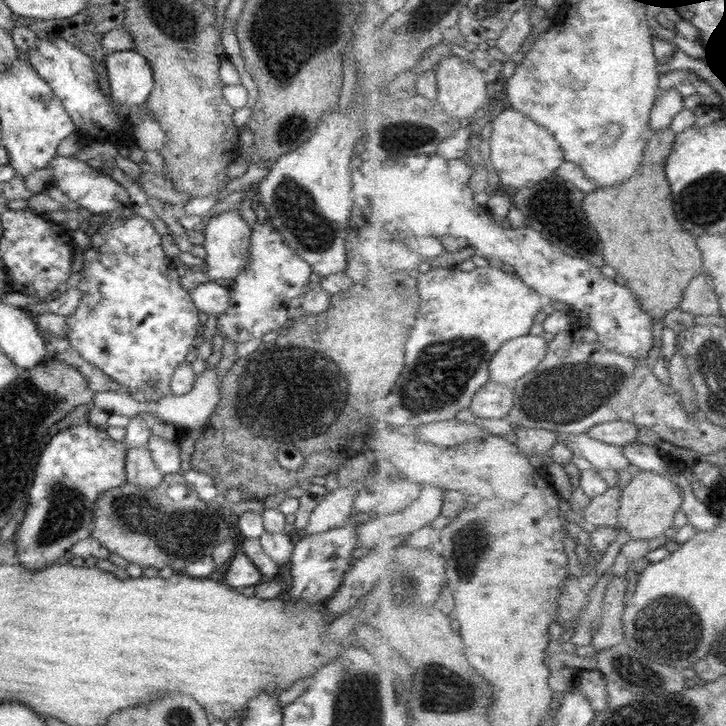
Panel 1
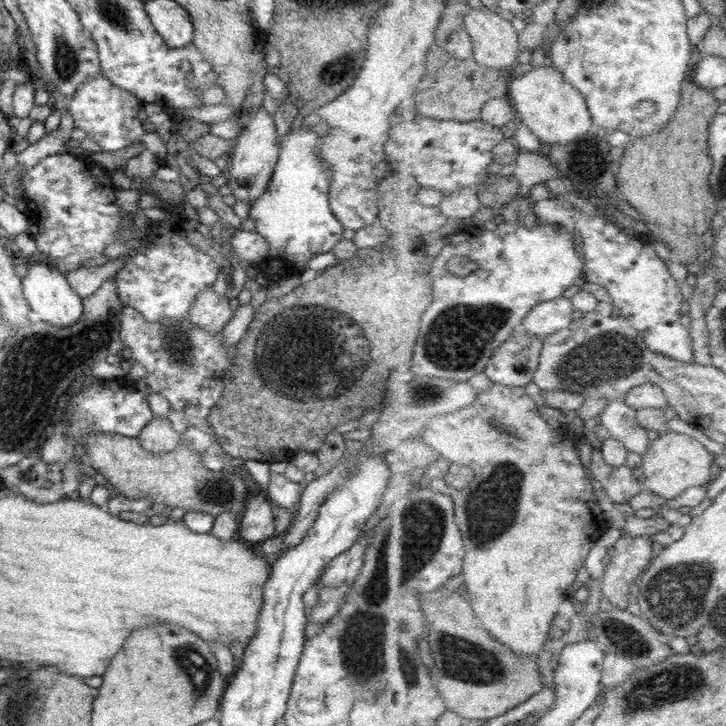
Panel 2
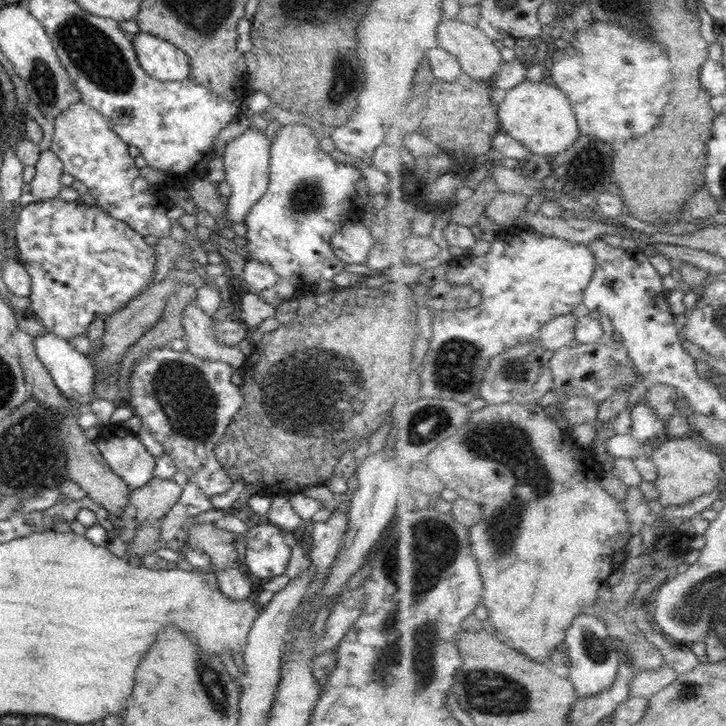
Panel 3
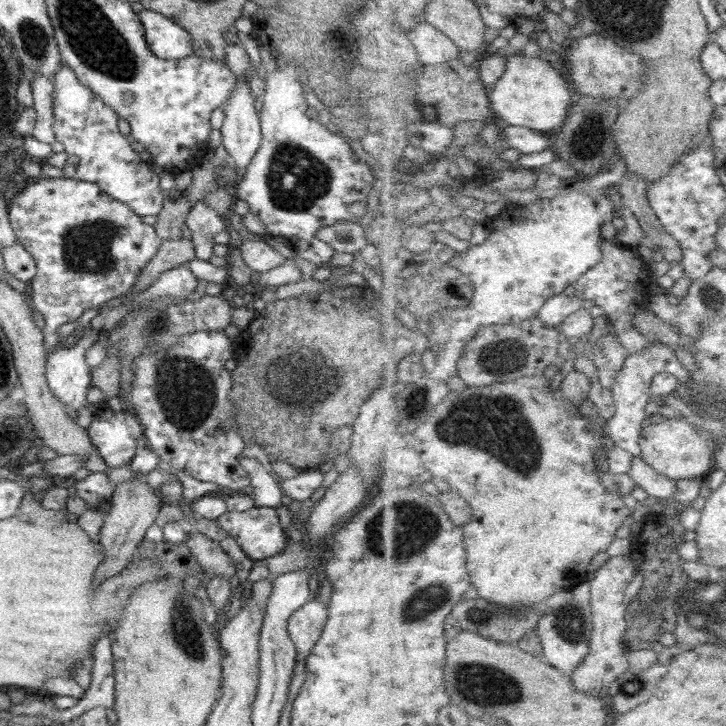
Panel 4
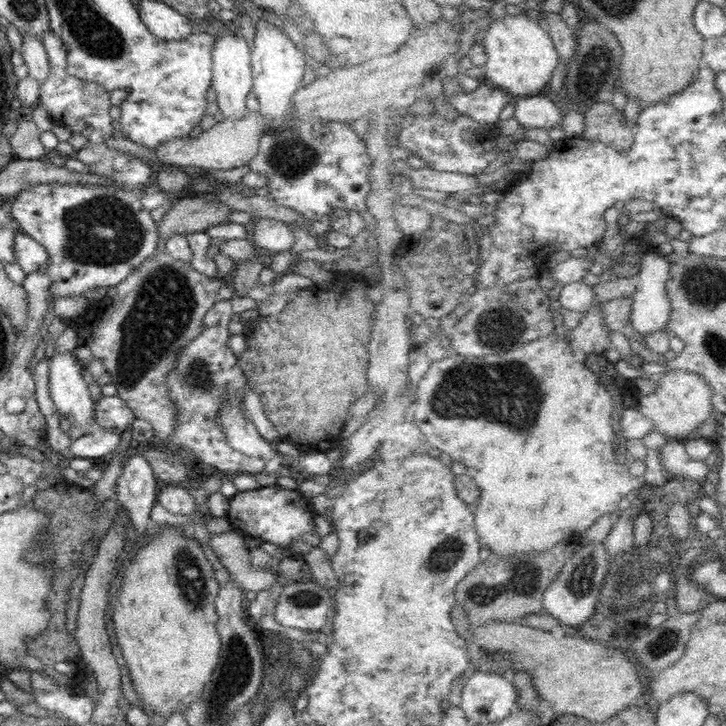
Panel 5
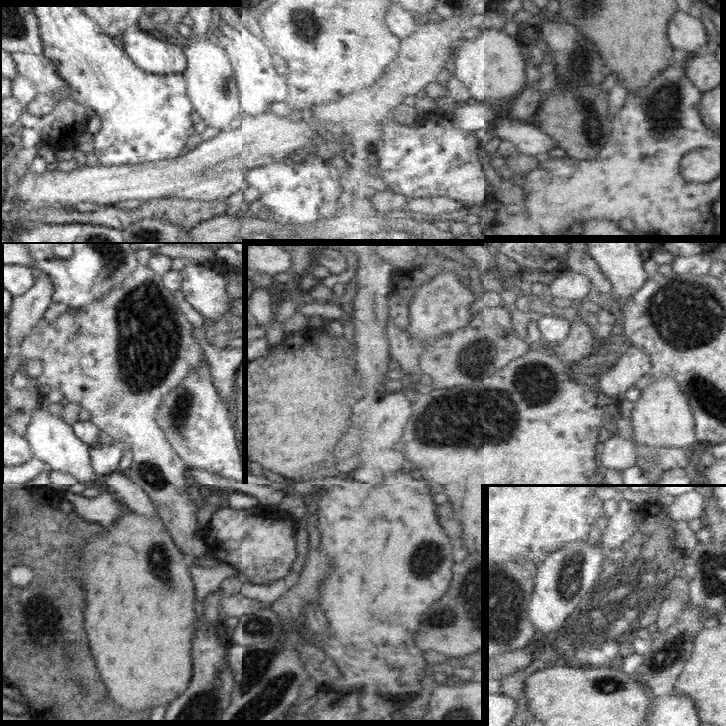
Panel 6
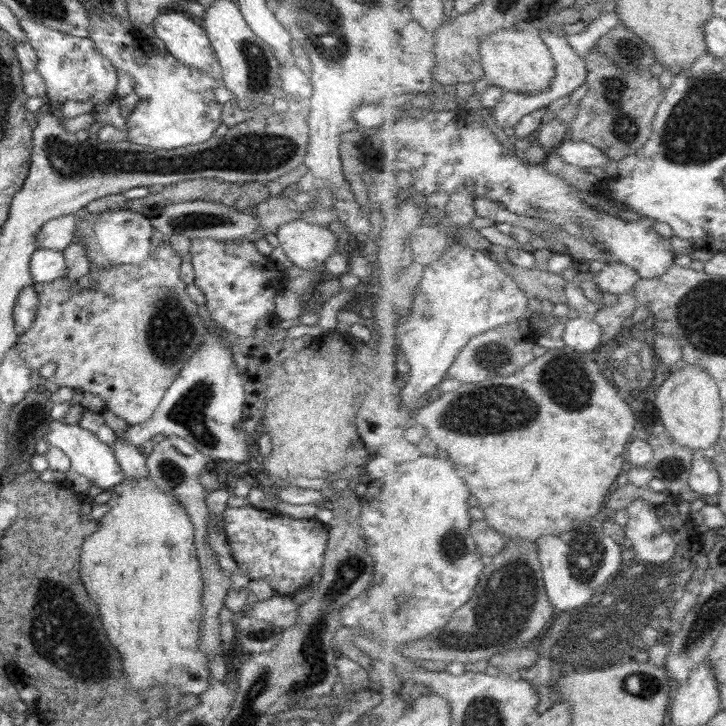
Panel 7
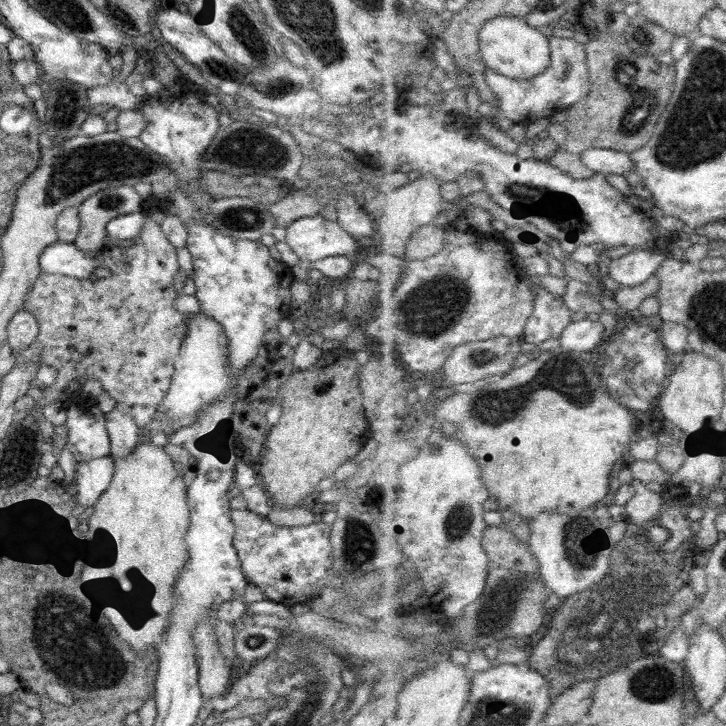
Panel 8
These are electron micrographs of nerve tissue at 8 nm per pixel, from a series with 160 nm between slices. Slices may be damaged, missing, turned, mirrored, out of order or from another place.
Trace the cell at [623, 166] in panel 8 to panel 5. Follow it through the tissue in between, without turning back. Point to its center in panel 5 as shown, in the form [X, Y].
[535, 113]

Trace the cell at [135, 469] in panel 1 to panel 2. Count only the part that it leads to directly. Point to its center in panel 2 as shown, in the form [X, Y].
[157, 439]

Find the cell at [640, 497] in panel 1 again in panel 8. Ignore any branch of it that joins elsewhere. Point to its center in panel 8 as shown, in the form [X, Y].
[695, 401]

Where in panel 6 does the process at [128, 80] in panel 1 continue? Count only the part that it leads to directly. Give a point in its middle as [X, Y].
[156, 57]

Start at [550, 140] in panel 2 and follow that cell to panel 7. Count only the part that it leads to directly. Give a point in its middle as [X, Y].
[519, 61]

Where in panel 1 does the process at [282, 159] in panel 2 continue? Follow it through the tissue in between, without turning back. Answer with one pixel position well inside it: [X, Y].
[257, 299]

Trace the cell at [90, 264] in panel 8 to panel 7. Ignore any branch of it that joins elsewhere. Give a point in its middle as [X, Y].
[45, 265]

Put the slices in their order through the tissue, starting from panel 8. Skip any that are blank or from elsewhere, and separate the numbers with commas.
8, 7, 6, 5, 4, 3, 2, 1

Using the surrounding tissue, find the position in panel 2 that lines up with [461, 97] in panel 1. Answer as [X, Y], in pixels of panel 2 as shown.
[496, 63]

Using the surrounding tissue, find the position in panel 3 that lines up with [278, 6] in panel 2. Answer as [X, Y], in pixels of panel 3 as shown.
[261, 43]

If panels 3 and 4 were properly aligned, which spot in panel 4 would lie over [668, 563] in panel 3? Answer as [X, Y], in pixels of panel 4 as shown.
[651, 554]

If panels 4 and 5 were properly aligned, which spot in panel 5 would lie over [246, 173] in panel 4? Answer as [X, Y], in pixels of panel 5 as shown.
[240, 153]

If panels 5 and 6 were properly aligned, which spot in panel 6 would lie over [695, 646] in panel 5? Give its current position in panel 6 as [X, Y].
[675, 677]

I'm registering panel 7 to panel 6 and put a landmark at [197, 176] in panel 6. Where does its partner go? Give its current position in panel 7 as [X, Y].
[224, 164]

